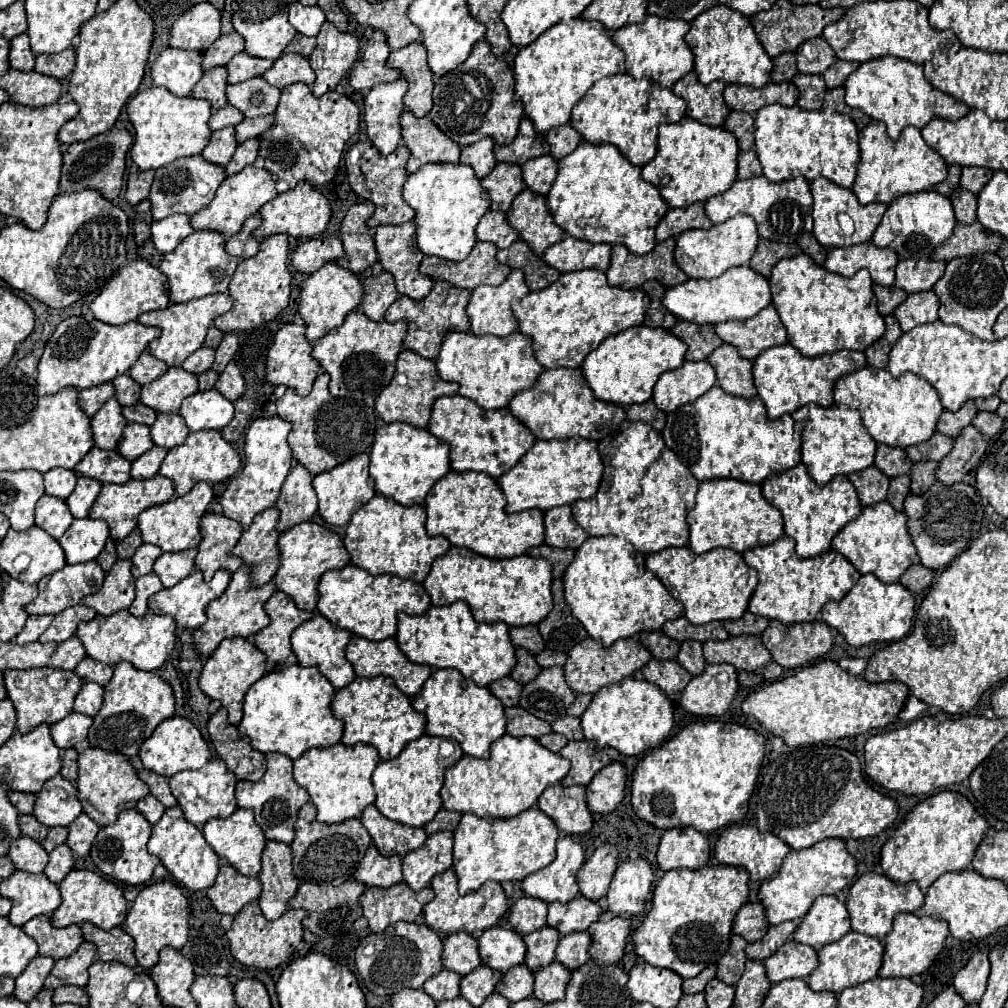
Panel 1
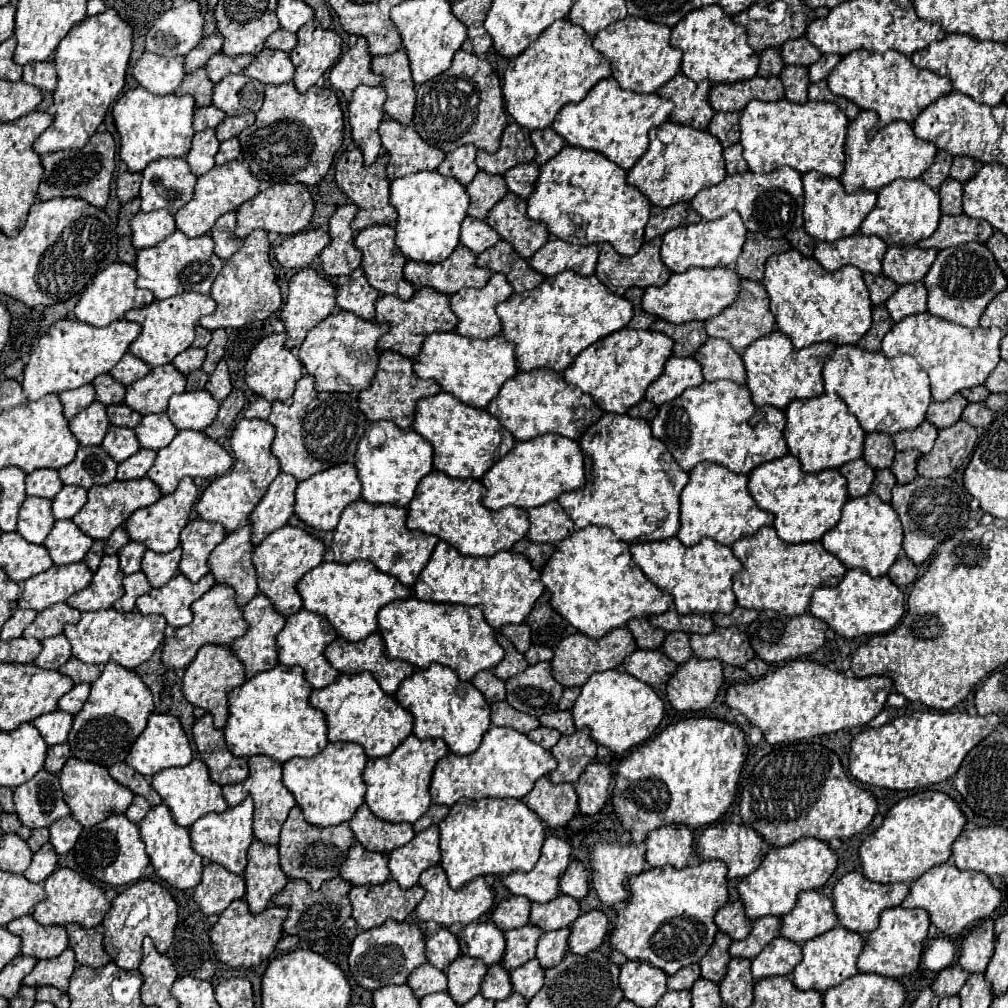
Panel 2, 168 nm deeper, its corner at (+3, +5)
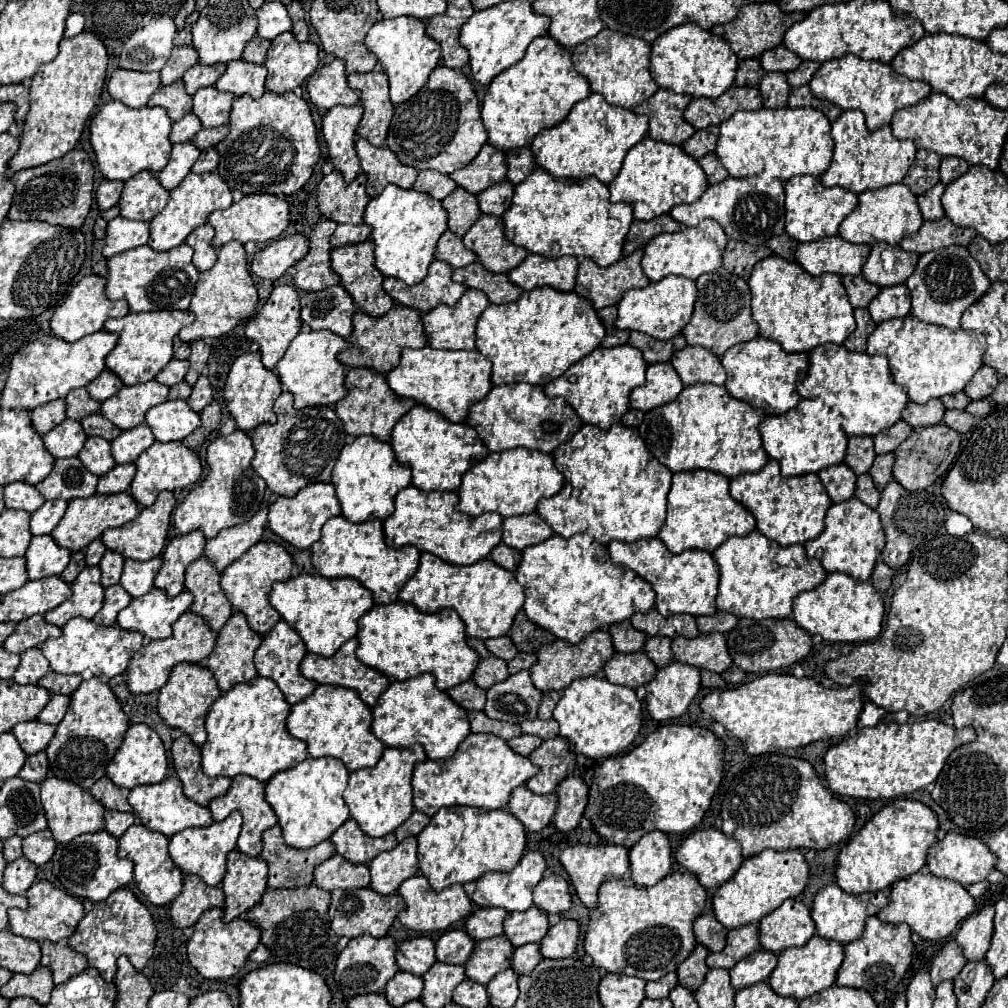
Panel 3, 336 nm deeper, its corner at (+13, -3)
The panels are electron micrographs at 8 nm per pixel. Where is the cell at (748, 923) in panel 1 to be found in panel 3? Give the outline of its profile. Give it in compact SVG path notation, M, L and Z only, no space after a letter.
M711 912L701 914L695 920L693 928L695 928L697 942L707 946L709 952L721 952L725 948L725 944L727 944L727 932L729 930Z

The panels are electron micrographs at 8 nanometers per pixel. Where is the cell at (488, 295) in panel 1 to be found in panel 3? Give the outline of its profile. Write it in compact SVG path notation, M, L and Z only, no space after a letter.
M469 288L463 298L455 306L441 304L433 308L429 314L423 314L423 324L429 336L429 346L443 350L473 350L475 348L475 326L481 312L489 306L489 298L483 290Z

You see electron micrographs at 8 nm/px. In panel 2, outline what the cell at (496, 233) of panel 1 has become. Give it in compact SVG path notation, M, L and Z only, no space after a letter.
M469 216L463 220L459 244L467 246L475 254L481 254L483 250L491 248L495 242L499 242L499 234L495 230L491 230L485 220L475 220Z

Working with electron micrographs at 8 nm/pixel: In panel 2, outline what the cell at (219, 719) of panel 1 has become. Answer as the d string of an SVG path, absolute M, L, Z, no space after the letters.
M209 714L193 724L193 742L209 770L211 782L227 786L243 782L249 776L247 760L237 758L227 750L223 732L213 726L213 718Z

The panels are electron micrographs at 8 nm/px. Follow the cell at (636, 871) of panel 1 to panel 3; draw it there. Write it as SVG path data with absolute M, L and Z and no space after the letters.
M575 844L569 846L561 852L559 856L561 864L565 866L565 870L571 876L571 882L579 894L579 900L587 906L587 908L595 908L597 906L597 890L603 882L613 880L613 878L623 878L625 874L629 874L629 850L621 848L621 846L609 846L609 844L599 844L599 846L587 846L587 844Z

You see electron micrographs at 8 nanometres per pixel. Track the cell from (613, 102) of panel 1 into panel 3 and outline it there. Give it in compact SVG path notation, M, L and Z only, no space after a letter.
M593 92L585 100L577 102L563 122L541 130L535 136L531 150L537 164L557 178L597 176L603 184L611 184L611 180L619 174L629 148L641 142L647 132L649 116L639 116L633 110L607 104L601 94Z

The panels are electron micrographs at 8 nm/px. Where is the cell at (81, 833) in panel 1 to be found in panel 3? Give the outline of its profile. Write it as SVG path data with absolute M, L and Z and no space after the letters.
M41 830L23 840L23 856L29 858L37 866L47 864L51 860L51 856L55 854L55 848L57 848L57 842L55 842L51 830Z

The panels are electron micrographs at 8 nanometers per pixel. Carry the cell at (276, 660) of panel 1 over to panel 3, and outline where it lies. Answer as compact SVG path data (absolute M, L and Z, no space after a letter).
M233 612L231 620L219 630L217 648L211 652L207 666L215 674L217 684L223 692L231 690L239 682L247 682L247 680L257 678L257 668L253 664L253 656L255 656L255 648L261 644L261 640L263 640L263 636L259 636L255 630L251 630L247 616L243 616L243 612Z

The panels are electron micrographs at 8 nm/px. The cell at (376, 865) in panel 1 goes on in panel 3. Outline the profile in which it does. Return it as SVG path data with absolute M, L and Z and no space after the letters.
M335 854L315 868L315 884L327 892L333 892L337 888L365 888L371 884L371 876L367 866L351 864L343 856Z

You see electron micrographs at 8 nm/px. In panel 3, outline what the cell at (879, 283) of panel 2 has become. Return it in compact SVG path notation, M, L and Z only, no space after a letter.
M845 276L843 286L847 288L847 296L849 296L849 302L851 302L853 308L867 308L869 302L879 292L877 284L869 284L861 276Z

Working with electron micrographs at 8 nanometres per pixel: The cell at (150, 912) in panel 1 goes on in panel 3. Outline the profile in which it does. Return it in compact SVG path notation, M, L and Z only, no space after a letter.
M121 888L115 890L107 900L97 902L93 910L85 914L85 918L79 922L77 932L67 940L67 944L77 952L81 952L83 956L87 956L89 966L97 968L105 982L113 982L117 974L115 964L117 958L121 954L127 954L131 964L137 970L143 970L149 958L153 956L155 940L157 940L157 928L149 908L143 902L139 902L139 898L131 890Z

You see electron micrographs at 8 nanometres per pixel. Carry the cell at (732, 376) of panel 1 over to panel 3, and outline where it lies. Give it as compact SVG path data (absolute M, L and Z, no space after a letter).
M685 346L673 356L671 364L675 366L685 386L705 384L705 382L725 384L727 380L721 360L713 352L701 346Z

